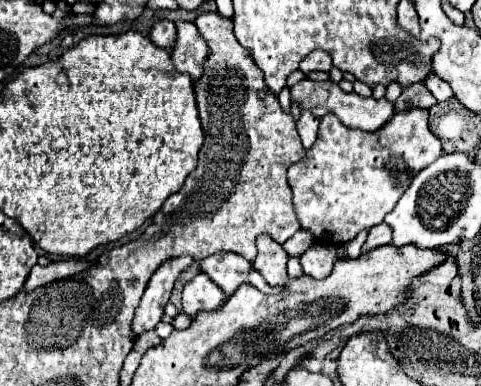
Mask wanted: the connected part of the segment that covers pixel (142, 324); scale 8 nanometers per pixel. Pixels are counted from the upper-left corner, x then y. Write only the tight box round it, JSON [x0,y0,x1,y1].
[133,256,193,334]

